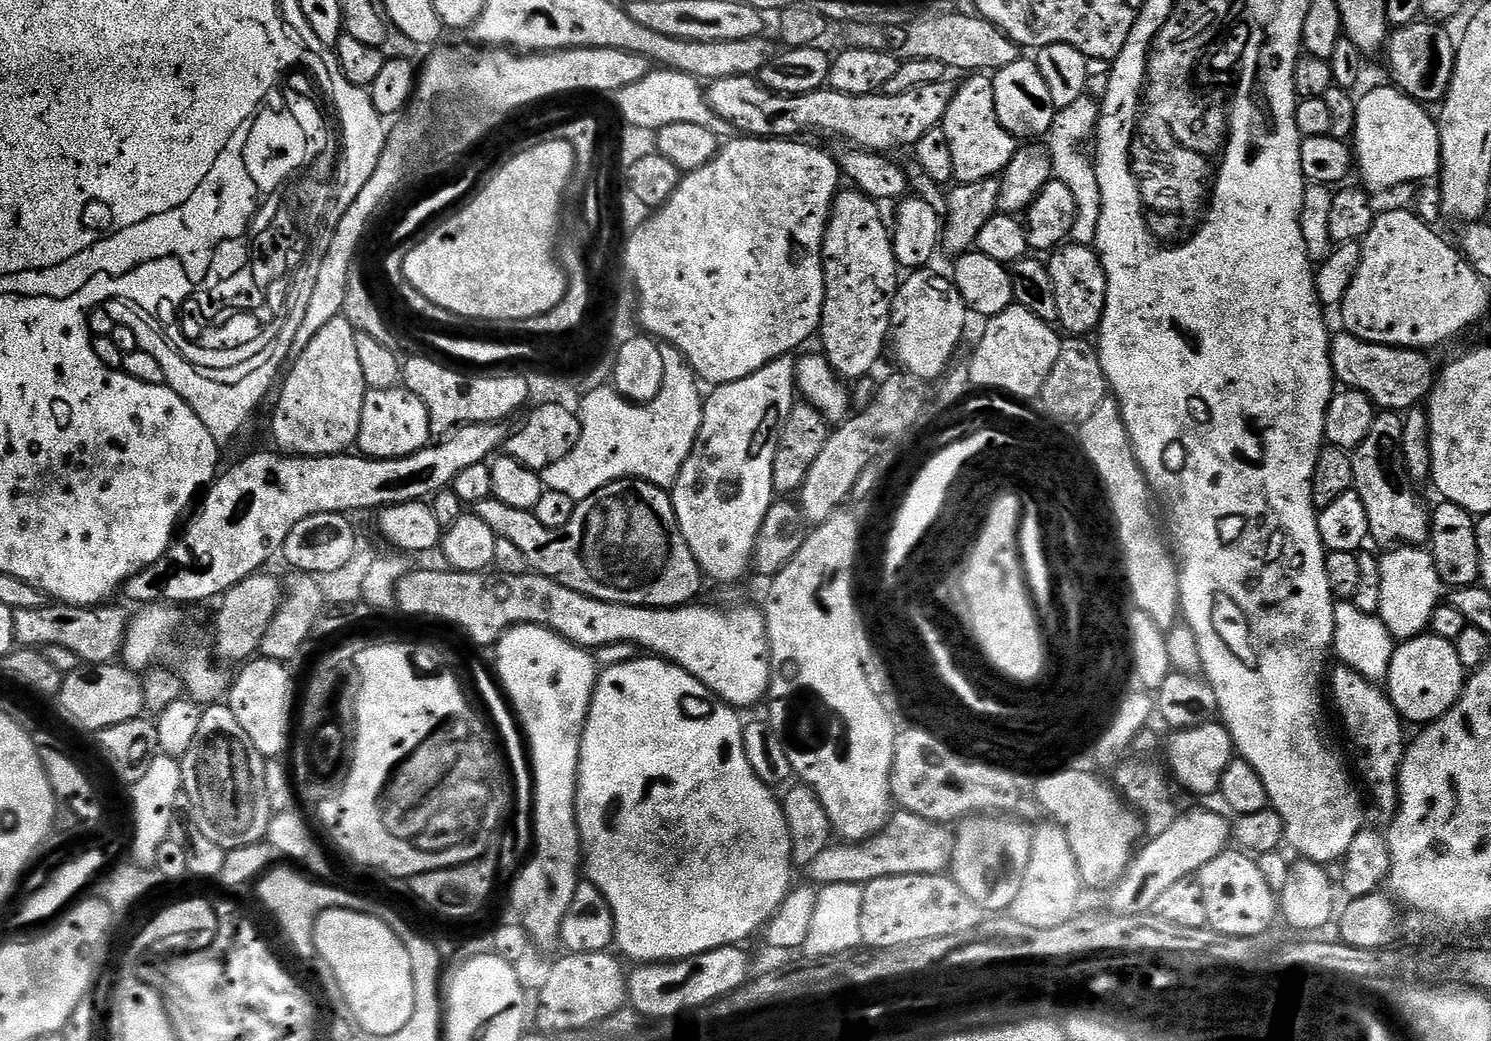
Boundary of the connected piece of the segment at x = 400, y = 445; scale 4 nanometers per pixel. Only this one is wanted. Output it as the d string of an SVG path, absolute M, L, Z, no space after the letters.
M403 386L374 390L369 388L362 402L362 426L358 430L355 447L372 460L406 458L418 450L427 448L433 439L430 430L430 414L422 406L422 398Z

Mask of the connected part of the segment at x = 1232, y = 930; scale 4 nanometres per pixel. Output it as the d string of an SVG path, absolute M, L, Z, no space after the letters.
M1225 850L1198 873L1206 902L1208 928L1222 936L1264 936L1267 928L1278 920L1278 894L1270 890L1255 859L1239 850Z

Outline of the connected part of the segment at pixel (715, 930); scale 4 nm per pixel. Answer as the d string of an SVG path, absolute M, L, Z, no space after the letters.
M635 658L630 661L622 662L605 667L603 671L596 677L596 689L592 695L590 702L590 710L588 717L584 723L584 733L582 734L582 746L580 747L580 769L578 770L578 778L576 779L576 821L578 822L578 830L580 831L580 842L582 845L582 860L586 865L587 879L591 880L594 886L598 886L598 890L602 890L602 894L606 898L606 902L610 902L610 910L614 914L614 926L616 927L615 947L618 949L621 957L636 960L637 965L642 964L663 964L670 960L685 960L691 956L698 954L706 954L715 948L731 948L733 946L743 945L743 940L748 940L756 931L763 929L767 925L768 920L780 909L780 903L786 899L790 889L793 887L792 872L794 873L794 865L792 862L792 843L790 842L790 830L788 823L784 817L783 803L775 796L773 789L769 785L764 784L758 774L754 774L754 766L750 766L750 758L746 756L746 746L744 745L744 725L745 721L740 720L741 713L733 708L730 704L725 704L720 697L715 696L705 684L698 678L694 678L686 670L682 670L677 664L670 664L663 658Z

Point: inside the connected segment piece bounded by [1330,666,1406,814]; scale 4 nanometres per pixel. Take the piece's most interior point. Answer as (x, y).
(1372, 722)

